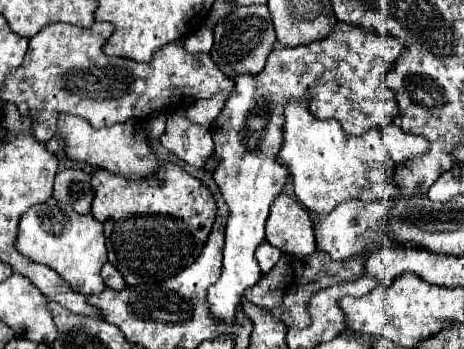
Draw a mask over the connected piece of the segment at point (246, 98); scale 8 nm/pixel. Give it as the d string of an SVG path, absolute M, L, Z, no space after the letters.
M339 22L331 36L325 40L297 46L297 48L279 48L275 54L269 54L265 70L259 76L237 76L235 78L235 96L225 102L221 114L211 124L211 134L215 140L213 158L217 158L217 166L213 170L213 178L229 206L229 218L225 228L225 250L223 250L223 268L221 278L209 288L207 302L209 314L215 322L235 324L235 310L243 300L247 288L255 286L261 280L261 270L255 258L257 246L265 240L265 220L269 216L269 206L275 196L281 192L287 180L287 168L281 166L275 156L281 148L281 126L283 126L283 106L291 96L309 96L309 110L319 120L335 118L343 124L349 134L363 134L369 128L381 128L389 124L395 116L399 116L397 100L391 90L383 84L383 76L397 60L397 54L403 54L403 44L393 36L377 36L365 32L357 26L347 26Z

